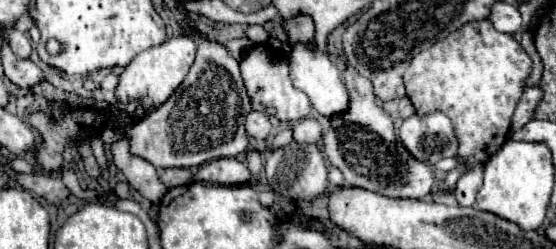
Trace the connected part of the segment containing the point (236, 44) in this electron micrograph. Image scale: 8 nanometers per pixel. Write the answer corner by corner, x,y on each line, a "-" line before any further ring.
241,38
241,39
233,39
232,41
228,41
226,43
226,47
228,48
228,53
233,58
236,58
236,60
242,59
245,54
247,53
247,49
249,46
249,49
254,44
247,38

